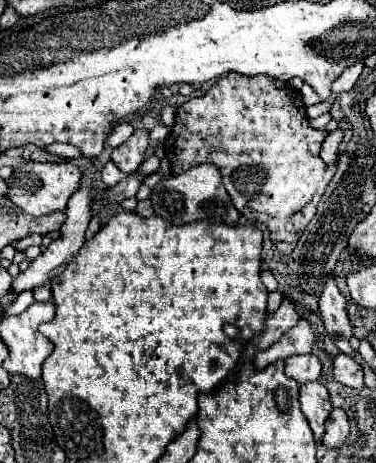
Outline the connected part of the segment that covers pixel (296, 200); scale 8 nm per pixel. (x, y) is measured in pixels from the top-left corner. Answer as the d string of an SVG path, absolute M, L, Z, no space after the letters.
M228 72L226 76L220 76L204 96L190 98L178 108L176 122L166 136L164 146L172 174L182 174L200 162L218 166L222 182L238 212L248 222L266 226L278 252L288 256L306 228L306 222L310 222L310 210L314 210L336 172L334 164L328 166L320 158L320 146L326 136L326 130L314 130L308 124L302 96L290 84L272 80L270 76L238 76L238 72Z

